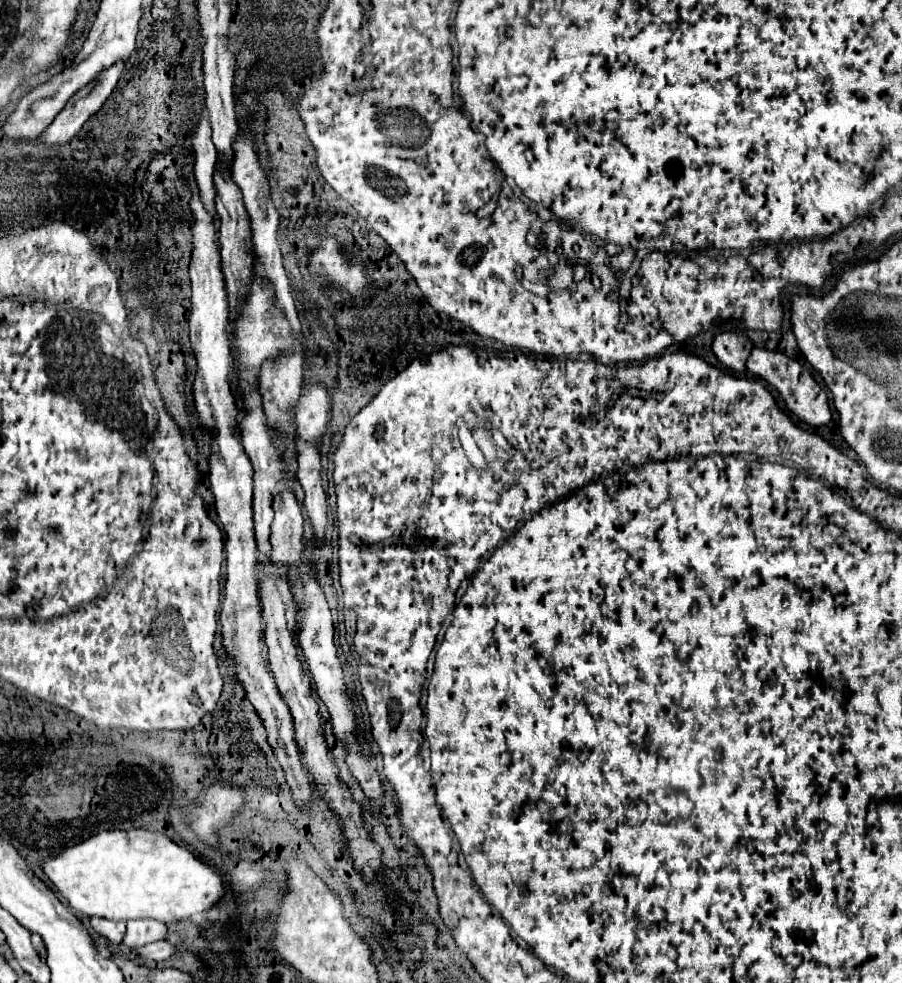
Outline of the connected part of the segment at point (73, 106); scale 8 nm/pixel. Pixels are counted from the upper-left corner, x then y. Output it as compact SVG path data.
M120 59L120 63L116 61L112 67L104 69L100 77L74 93L64 105L64 111L60 111L56 119L48 125L48 129L42 133L42 143L48 147L68 143L82 129L82 125L106 103L120 79L124 65L126 59Z

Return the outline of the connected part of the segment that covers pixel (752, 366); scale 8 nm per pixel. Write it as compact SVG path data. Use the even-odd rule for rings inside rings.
M754 347L748 361L746 361L746 369L752 375L770 383L782 395L788 409L798 419L802 419L804 423L820 427L820 425L826 425L830 421L830 405L828 405L826 391L816 383L812 373L808 369L804 369L796 359L790 359L780 351L768 351L768 349L762 349L762 347Z

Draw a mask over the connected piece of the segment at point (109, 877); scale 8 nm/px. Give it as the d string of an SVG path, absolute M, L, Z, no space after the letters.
M148 829L102 831L46 861L44 873L74 911L116 921L182 921L214 907L226 895L222 877L208 863L164 833Z

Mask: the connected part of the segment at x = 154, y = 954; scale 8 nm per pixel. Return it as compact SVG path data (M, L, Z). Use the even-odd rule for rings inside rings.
M156 941L156 943L150 943L148 947L136 949L136 953L140 957L144 957L144 959L152 959L152 961L160 963L160 961L166 961L172 955L176 955L178 953L178 947L172 945L172 943L168 943L168 941Z

